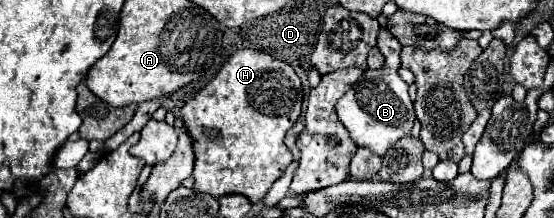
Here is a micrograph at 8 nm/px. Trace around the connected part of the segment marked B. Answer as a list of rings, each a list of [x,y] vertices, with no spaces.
[[[381,26],[381,30],[379,30],[377,48],[385,56],[387,66],[383,66],[377,72],[365,72],[359,82],[361,86],[353,86],[337,102],[337,114],[357,146],[369,148],[377,156],[385,156],[385,152],[393,144],[397,144],[405,134],[411,132],[411,128],[415,124],[415,110],[413,110],[413,100],[409,98],[409,92],[407,92],[407,84],[397,74],[397,68],[401,66],[401,62],[399,62],[401,44],[387,26]]]

